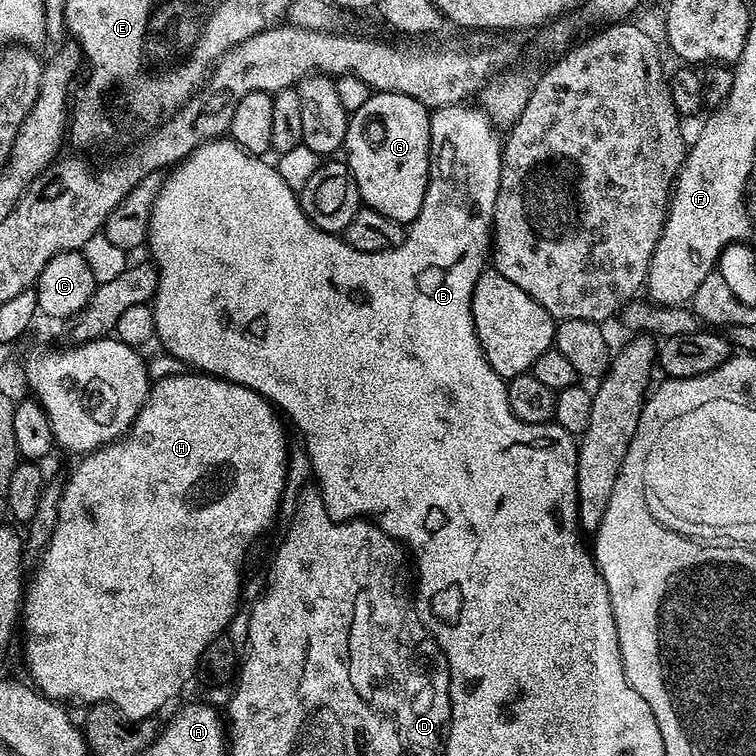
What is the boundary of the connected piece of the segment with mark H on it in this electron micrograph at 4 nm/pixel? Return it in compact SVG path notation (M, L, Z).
M180 370L177 376L164 376L160 381L153 383L148 389L146 402L140 408L140 413L136 415L136 421L129 426L128 431L115 440L112 444L98 449L96 452L89 452L79 461L80 464L68 476L68 481L64 480L63 492L60 495L60 505L57 510L57 524L53 528L52 537L42 552L38 563L35 565L36 573L32 576L32 581L27 581L22 597L22 632L24 628L24 664L28 667L31 683L35 685L41 696L47 696L49 700L57 702L83 702L91 706L101 702L113 704L116 709L126 718L137 722L148 722L153 719L152 715L159 710L163 704L168 704L184 688L184 683L192 676L192 671L196 668L196 663L201 663L204 652L212 644L217 636L227 629L229 622L237 619L238 612L236 607L240 604L240 571L244 568L244 559L248 556L248 547L255 542L256 536L260 536L276 520L276 511L280 508L280 499L284 496L284 487L288 484L288 440L284 437L284 428L280 425L281 417L277 409L262 394L250 390L241 384L235 384L229 380L224 380L220 376L210 376L199 370Z

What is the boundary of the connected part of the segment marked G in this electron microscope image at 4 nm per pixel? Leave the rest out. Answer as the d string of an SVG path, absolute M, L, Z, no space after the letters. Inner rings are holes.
M373 92L372 96L366 102L366 106L358 106L356 112L351 113L348 118L348 129L346 130L346 138L342 149L343 155L346 157L348 169L352 172L354 182L358 182L358 190L360 191L361 201L367 207L378 210L378 214L386 214L386 218L394 218L399 224L409 225L416 215L422 210L422 202L426 198L426 186L428 185L428 155L430 154L430 126L432 125L432 117L430 109L422 102L418 102L414 98L410 98L406 94L398 94L397 92Z

